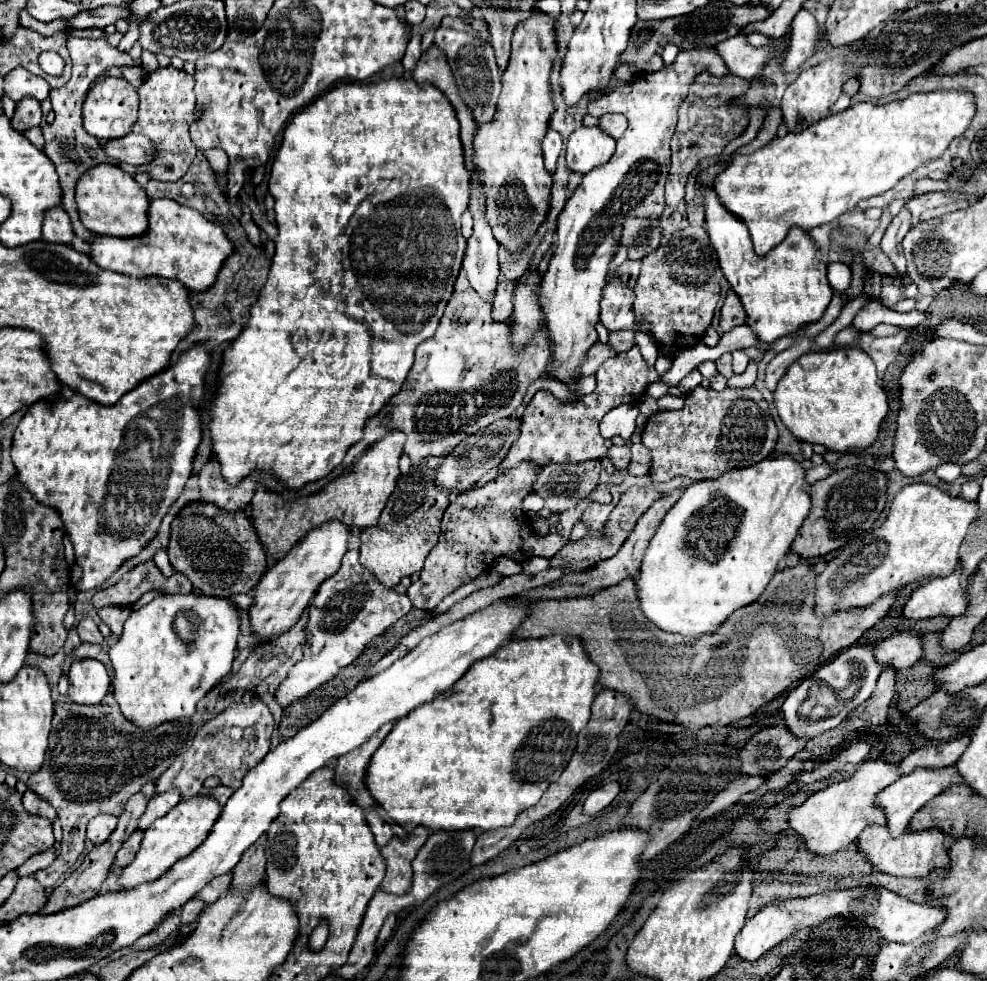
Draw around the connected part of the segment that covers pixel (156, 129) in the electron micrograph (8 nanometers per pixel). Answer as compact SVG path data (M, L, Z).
M174 66L148 72L146 78L142 80L138 88L140 110L138 120L132 124L132 134L144 134L146 138L150 138L150 142L156 148L156 154L152 162L136 168L140 174L148 174L150 178L160 182L178 182L188 172L198 152L188 136L188 126L194 122L194 106L196 106L192 86L194 86L194 74L188 74L186 70L178 70Z

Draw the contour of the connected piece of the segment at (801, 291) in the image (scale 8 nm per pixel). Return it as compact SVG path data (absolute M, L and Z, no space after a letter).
M700 186L704 196L704 218L712 246L722 260L722 272L740 296L748 314L746 324L758 334L760 342L772 344L774 340L794 334L800 326L818 322L832 300L832 286L826 278L826 264L818 260L818 246L810 230L792 226L788 236L774 246L766 256L754 252L748 228L728 208L722 206L712 186Z

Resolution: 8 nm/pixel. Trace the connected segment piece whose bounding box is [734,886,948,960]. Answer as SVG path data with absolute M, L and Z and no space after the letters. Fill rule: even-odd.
M882 886L876 888L846 888L846 890L826 890L822 894L814 894L808 898L792 898L784 902L768 902L768 906L760 908L750 920L746 920L744 928L736 936L736 954L742 960L758 960L764 952L774 948L778 942L794 934L796 930L802 930L806 926L818 926L826 918L832 916L844 916L844 918L856 918L864 924L872 924L872 928L880 934L882 942L914 942L924 932L934 930L944 922L948 916L948 910L940 906L926 906L916 904L912 900L900 898L896 892L884 890Z

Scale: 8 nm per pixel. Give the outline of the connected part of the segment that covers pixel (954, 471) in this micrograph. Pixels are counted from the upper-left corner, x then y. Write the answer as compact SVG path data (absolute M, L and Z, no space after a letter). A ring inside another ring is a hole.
M948 462L948 464L942 464L936 468L936 476L942 478L944 482L954 482L960 474L962 474L962 466L956 462Z

